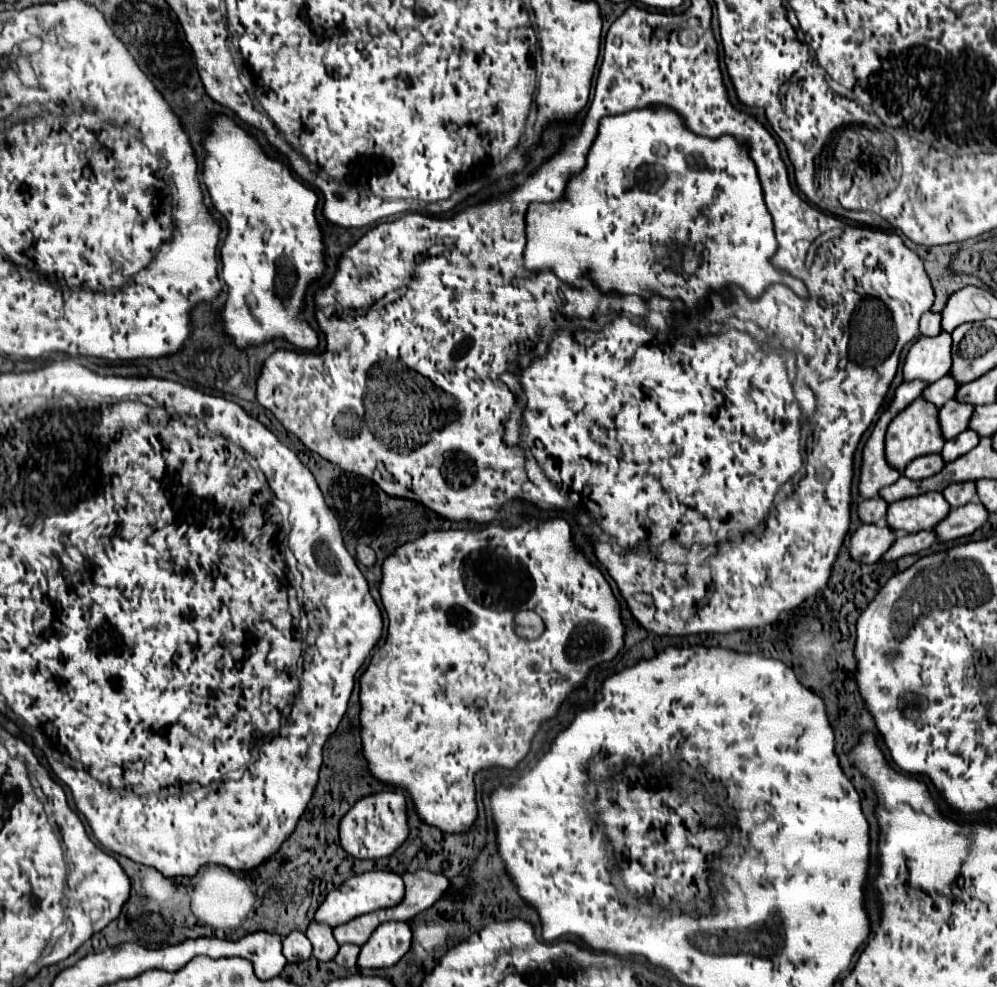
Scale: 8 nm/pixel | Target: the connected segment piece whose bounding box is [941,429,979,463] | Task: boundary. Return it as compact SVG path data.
M967 429L967 431L959 433L957 437L949 439L947 445L943 447L941 455L945 457L947 463L949 461L955 461L957 457L961 457L961 455L969 453L973 447L977 447L977 443L979 443L979 433L975 433L973 429Z

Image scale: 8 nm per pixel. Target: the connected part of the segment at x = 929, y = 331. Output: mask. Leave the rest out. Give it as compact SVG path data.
M927 311L927 313L921 317L921 327L919 327L919 331L921 331L921 335L925 335L925 337L939 335L939 333L941 333L941 313Z

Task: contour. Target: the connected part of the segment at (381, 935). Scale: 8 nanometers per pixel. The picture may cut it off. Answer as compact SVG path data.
M389 921L379 925L369 941L361 947L359 967L379 969L395 965L411 947L411 927L405 921Z

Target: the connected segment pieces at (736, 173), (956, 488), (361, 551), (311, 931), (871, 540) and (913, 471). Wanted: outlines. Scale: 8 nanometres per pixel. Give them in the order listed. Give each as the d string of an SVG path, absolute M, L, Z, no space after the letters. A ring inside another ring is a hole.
M659 107L659 109L643 109L643 111L629 111L625 115L615 115L615 117L603 117L601 125L599 125L599 135L597 141L593 143L589 155L587 155L587 165L583 169L581 175L573 177L567 185L567 197L559 203L535 203L529 207L527 211L527 249L525 249L525 265L529 269L535 271L551 271L555 273L559 279L567 281L567 283L577 283L577 279L583 273L591 273L595 285L601 291L619 291L619 293L635 293L641 295L643 299L649 299L651 293L659 293L663 297L675 299L681 297L687 307L695 307L695 305L703 305L707 299L707 295L713 291L727 291L727 285L739 285L747 297L759 297L765 287L769 287L771 283L785 283L789 285L799 297L807 297L805 285L799 279L791 279L791 275L775 269L769 261L771 255L775 255L777 251L777 241L775 241L775 233L773 233L773 221L771 215L763 203L763 191L761 191L761 183L757 177L757 169L753 165L753 161L747 155L747 149L739 147L737 139L731 135L723 135L719 139L709 139L709 137L701 137L695 135L691 131L687 131L683 127L683 121L679 115L675 115L673 111ZM693 257L697 267L693 273L683 271L683 263Z
M963 481L963 483L955 483L955 485L949 485L943 495L947 497L949 505L955 509L955 507L961 507L969 501L975 501L977 499L977 487L975 487L975 481Z
M359 545L357 547L357 559L365 565L365 567L371 567L375 563L375 551L367 545Z
M311 921L311 925L307 927L305 935L309 937L309 941L313 945L313 955L319 961L335 959L335 953L339 951L339 945L337 945L337 941L333 937L333 927L329 927L327 923Z
M863 523L851 537L851 557L863 563L879 561L887 553L887 549L895 543L895 539L897 533L889 525L879 527L879 525Z
M921 455L919 459L913 459L905 467L903 475L909 479L927 479L927 477L939 473L943 467L945 467L945 461L941 455Z

